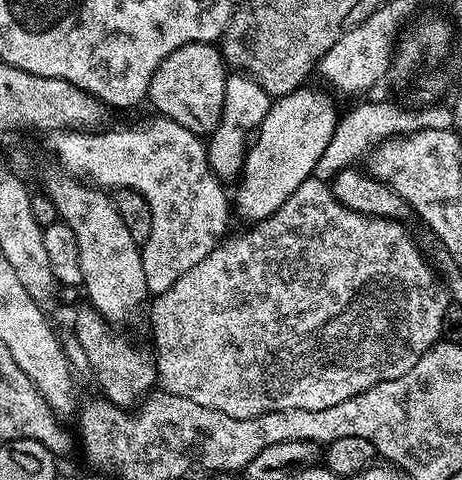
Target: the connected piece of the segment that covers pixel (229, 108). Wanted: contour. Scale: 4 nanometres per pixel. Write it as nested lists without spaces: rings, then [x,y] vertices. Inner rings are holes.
[[[245,74],[227,75],[222,114],[209,133],[208,141],[210,140],[210,145],[206,144],[204,148],[206,163],[209,164],[211,172],[219,180],[229,182],[232,179],[231,181],[233,181],[241,173],[242,159],[244,149],[248,144],[248,137],[262,123],[262,118],[267,113],[271,103],[270,95],[251,76]],[[246,135],[248,135],[247,140]]]

